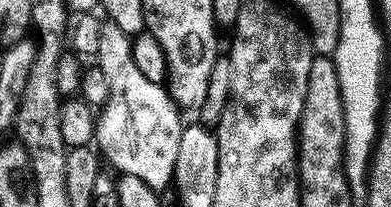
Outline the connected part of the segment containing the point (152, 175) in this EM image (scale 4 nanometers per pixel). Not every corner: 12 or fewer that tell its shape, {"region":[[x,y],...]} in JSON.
{"region":[[101,27],[109,99],[98,148],[120,174],[172,184],[184,122],[133,63],[132,38]]}

